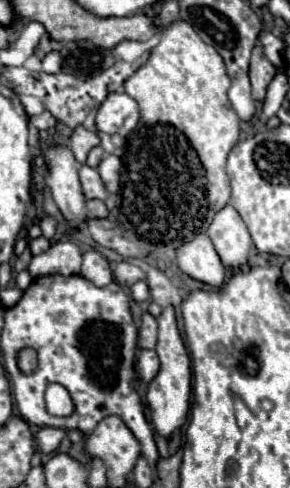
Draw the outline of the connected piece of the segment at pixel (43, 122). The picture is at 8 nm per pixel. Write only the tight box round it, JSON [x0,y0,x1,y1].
[29,111,57,129]

